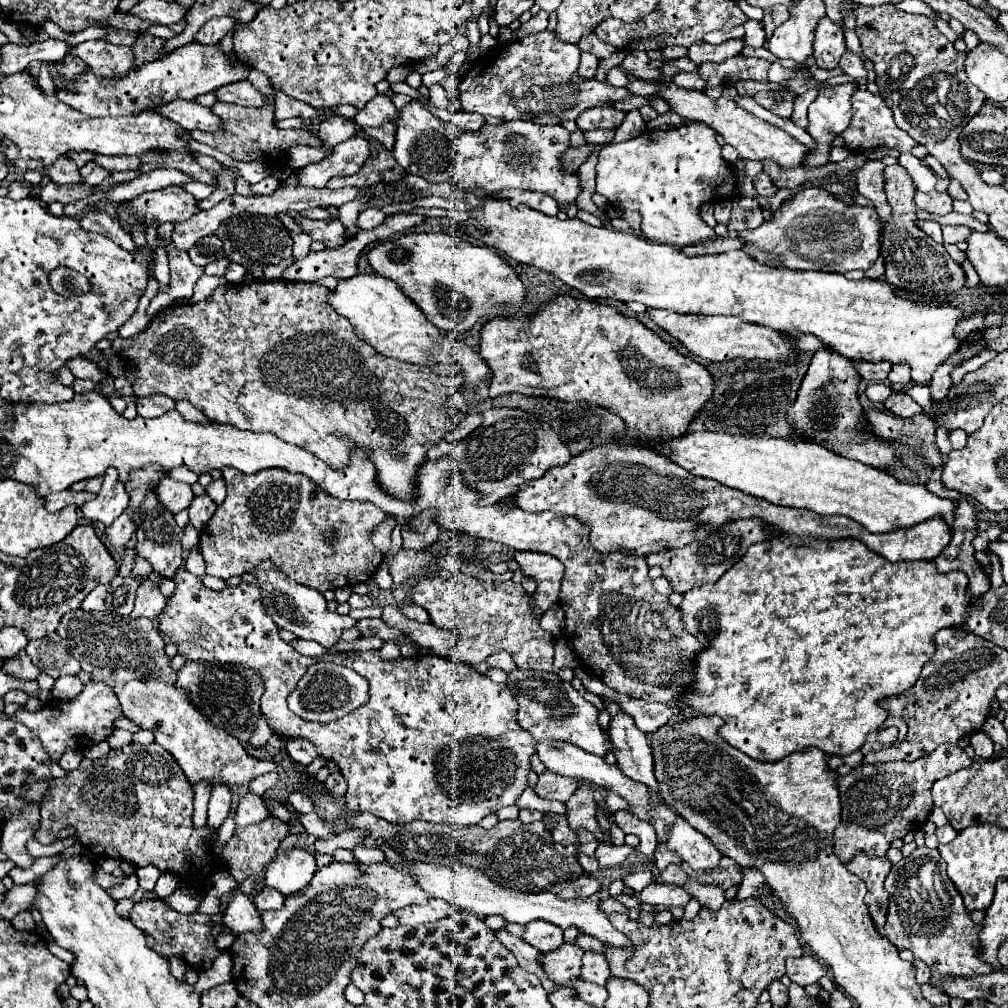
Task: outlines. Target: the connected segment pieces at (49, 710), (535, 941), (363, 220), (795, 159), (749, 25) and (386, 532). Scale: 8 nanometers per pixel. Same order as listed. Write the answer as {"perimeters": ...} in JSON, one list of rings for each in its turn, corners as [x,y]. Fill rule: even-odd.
{"perimeters":[[[[87,682],[83,692],[69,702],[49,702],[39,712],[29,712],[25,708],[15,712],[15,720],[31,728],[43,742],[51,760],[57,762],[65,750],[85,750],[91,744],[105,740],[113,730],[113,720],[123,716],[115,692],[101,682]]],[[[531,920],[529,924],[525,924],[521,938],[541,952],[549,952],[549,950],[559,948],[563,944],[563,930],[557,928],[555,924],[549,924],[549,922]]],[[[369,206],[365,208],[361,214],[359,214],[359,220],[357,220],[357,226],[361,230],[371,230],[379,224],[383,224],[383,220],[387,218],[387,214],[381,210],[381,208],[375,208],[375,206]]],[[[659,82],[659,96],[665,98],[665,102],[679,116],[685,116],[689,120],[703,122],[709,128],[717,130],[723,136],[723,140],[727,144],[735,146],[737,152],[739,152],[739,156],[745,158],[745,160],[757,160],[757,162],[771,160],[771,162],[779,164],[781,168],[797,168],[797,166],[803,166],[805,164],[805,156],[809,156],[809,150],[801,142],[797,142],[793,136],[789,136],[787,132],[783,132],[777,126],[773,126],[769,122],[763,122],[757,116],[749,114],[747,110],[739,108],[735,104],[735,100],[733,100],[738,93],[736,88],[734,86],[726,87],[724,88],[723,96],[717,98],[717,100],[713,100],[705,92],[685,90],[685,88],[675,86],[673,82],[669,82],[669,84]]],[[[747,20],[743,24],[745,28],[745,44],[747,46],[765,46],[765,28],[761,22],[755,22],[755,20]]],[[[385,518],[379,526],[375,526],[375,530],[373,530],[373,534],[371,534],[373,544],[375,544],[377,548],[381,548],[383,554],[387,554],[389,548],[391,548],[391,530],[395,528],[395,524],[397,524],[397,522],[395,522],[393,518]]]]}

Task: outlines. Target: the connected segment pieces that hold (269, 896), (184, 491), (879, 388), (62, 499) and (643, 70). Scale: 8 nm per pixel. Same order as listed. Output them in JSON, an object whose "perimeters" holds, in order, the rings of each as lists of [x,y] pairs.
{"perimeters":[[[[263,888],[257,896],[255,896],[255,906],[259,912],[265,912],[265,910],[279,910],[283,908],[283,902],[285,896],[273,888]]],[[[169,476],[161,478],[155,486],[155,496],[159,500],[159,504],[163,508],[167,508],[169,512],[177,514],[181,512],[183,508],[189,508],[191,500],[193,500],[193,492],[191,492],[191,486],[185,484],[185,482],[177,482]]],[[[869,384],[869,386],[865,388],[867,398],[869,398],[871,402],[875,402],[875,404],[885,402],[885,400],[889,398],[889,394],[891,394],[891,392],[893,392],[893,390],[891,390],[887,384]]],[[[63,490],[63,492],[53,492],[53,494],[45,496],[45,500],[47,500],[45,506],[49,508],[49,512],[57,512],[57,510],[69,506],[69,504],[75,504],[77,508],[81,508],[85,502],[93,500],[93,494],[89,494],[89,492],[71,492],[71,490]]],[[[645,51],[627,52],[625,60],[621,62],[621,66],[631,72],[633,76],[641,78],[641,80],[649,80],[649,82],[659,82],[659,68],[649,68],[649,56]]]]}

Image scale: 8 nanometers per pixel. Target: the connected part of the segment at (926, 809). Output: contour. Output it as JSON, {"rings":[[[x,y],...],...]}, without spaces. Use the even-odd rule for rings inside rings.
{"rings":[[[941,744],[929,756],[915,762],[885,762],[863,764],[853,768],[847,776],[837,778],[841,794],[841,826],[833,836],[833,852],[847,862],[857,850],[869,856],[885,856],[891,840],[903,838],[907,832],[917,832],[929,818],[933,808],[931,786],[935,780],[945,778],[961,768],[971,766],[971,758],[957,744]]]}

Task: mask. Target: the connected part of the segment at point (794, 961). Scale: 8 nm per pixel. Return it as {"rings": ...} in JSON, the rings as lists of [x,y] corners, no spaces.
{"rings":[[[813,956],[787,958],[785,966],[787,966],[789,980],[799,984],[799,986],[819,982],[819,978],[823,978],[827,974],[827,966],[823,962],[819,962],[817,958],[813,958]]]}

